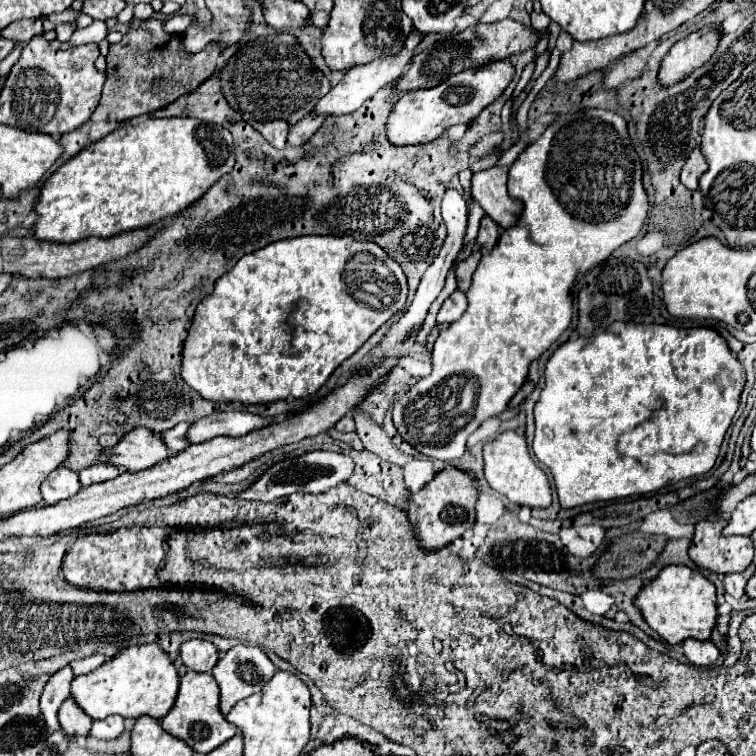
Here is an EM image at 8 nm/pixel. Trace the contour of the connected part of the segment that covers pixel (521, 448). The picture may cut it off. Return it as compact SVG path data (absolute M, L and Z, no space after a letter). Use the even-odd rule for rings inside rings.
M504 431L494 441L484 445L484 475L492 489L506 495L508 501L516 505L548 507L552 503L552 489L546 473L536 465L536 461L528 453L526 437L516 431Z

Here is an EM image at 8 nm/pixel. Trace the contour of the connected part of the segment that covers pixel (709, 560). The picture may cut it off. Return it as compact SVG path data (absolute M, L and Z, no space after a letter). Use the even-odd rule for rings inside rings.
M724 517L698 521L688 555L700 569L728 575L744 571L752 563L754 547L750 537L724 537L724 523L728 523Z

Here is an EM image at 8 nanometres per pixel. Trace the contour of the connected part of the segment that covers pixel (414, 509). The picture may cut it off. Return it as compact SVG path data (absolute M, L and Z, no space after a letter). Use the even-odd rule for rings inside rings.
M446 467L442 469L430 483L426 483L418 493L410 497L410 509L408 519L410 523L418 523L416 537L424 549L440 549L454 539L462 537L468 529L472 529L474 517L476 517L476 501L478 501L478 489L474 485L474 479L456 469Z

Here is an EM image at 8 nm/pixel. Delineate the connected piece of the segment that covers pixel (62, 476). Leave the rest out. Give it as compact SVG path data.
M56 467L42 483L42 499L46 505L54 505L62 499L76 495L82 489L78 475L72 469Z

